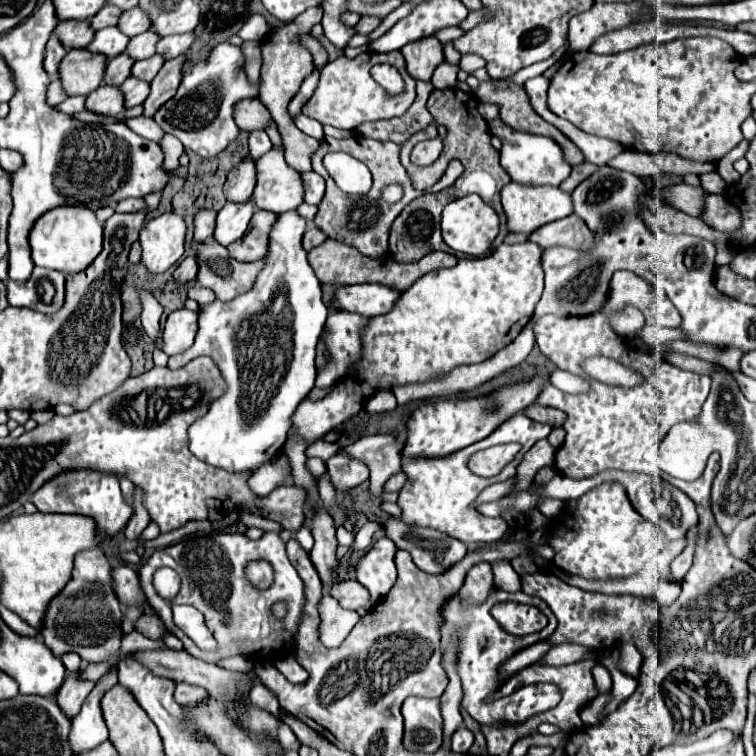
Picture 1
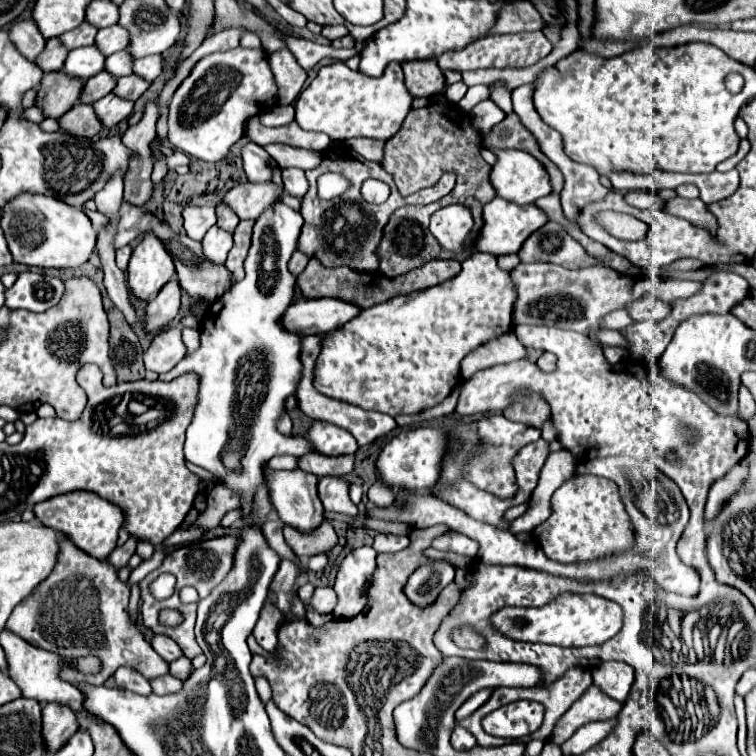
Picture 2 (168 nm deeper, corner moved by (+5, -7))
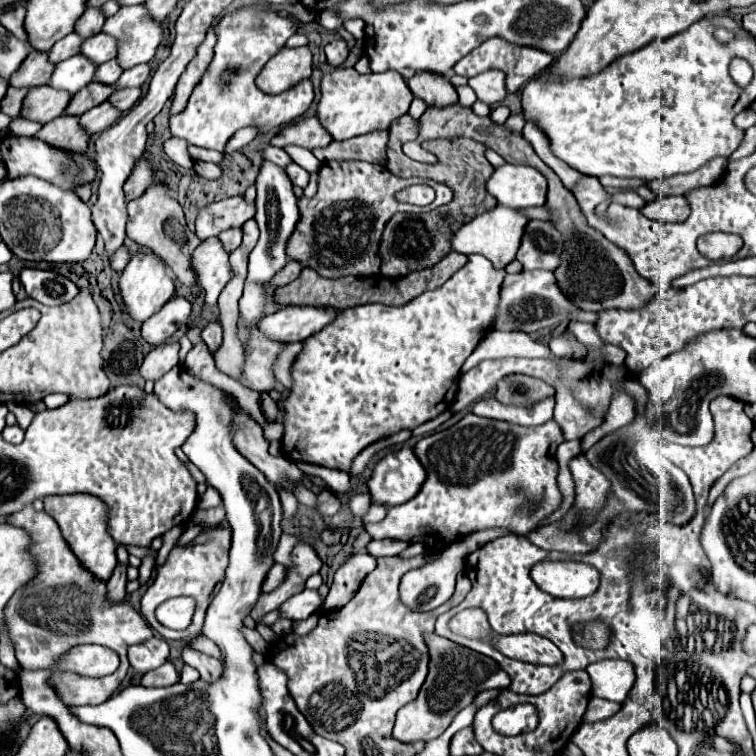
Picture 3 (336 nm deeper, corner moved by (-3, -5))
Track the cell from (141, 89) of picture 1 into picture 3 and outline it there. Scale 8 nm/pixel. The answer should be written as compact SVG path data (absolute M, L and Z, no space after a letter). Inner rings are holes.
M105 101L105 103L101 103L101 105L93 107L93 109L89 109L87 113L83 113L83 115L81 115L81 125L83 125L91 135L95 135L95 133L101 133L101 131L109 129L121 115L123 115L123 113L119 113L119 109L115 109L109 101Z

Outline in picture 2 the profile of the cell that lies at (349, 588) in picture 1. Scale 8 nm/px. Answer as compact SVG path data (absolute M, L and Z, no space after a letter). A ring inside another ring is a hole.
M317 587L309 605L317 613L329 613L331 607L335 607L335 591L331 587Z

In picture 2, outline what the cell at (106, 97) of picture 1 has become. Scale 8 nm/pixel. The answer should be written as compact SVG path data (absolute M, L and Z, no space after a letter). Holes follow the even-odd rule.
M85 103L73 105L65 115L61 115L57 119L57 123L63 133L69 133L69 135L75 135L81 139L91 139L103 129L103 125L95 119L93 107L85 105Z

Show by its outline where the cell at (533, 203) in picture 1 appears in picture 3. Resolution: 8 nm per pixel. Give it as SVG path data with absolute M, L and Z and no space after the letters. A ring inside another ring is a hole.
M497 205L495 209L481 213L479 217L475 217L473 221L469 221L467 225L463 225L451 239L451 247L453 251L471 255L471 253L479 253L485 255L497 269L503 269L507 263L511 263L517 255L519 243L523 239L525 227L527 227L527 217L519 211L519 209L511 209L511 207L503 207Z

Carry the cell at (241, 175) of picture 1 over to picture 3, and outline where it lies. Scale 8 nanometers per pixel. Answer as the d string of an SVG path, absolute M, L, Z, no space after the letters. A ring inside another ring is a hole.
M235 227L235 229L227 229L227 231L219 233L219 239L221 239L221 243L225 245L227 251L233 251L241 245L241 235L243 235L241 227Z

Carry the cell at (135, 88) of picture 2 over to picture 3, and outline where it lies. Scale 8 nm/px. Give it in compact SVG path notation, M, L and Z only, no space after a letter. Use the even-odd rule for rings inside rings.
M127 87L127 89L117 89L109 97L109 101L119 109L119 111L129 111L139 99L141 99L141 89L139 87Z

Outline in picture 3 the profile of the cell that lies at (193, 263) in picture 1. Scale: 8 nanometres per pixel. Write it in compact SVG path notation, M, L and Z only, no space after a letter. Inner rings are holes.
M179 295L171 297L171 301L163 305L163 309L159 309L155 315L143 321L141 327L143 339L151 345L165 343L179 329L179 325L189 321L189 313L191 313L191 303L185 297Z

